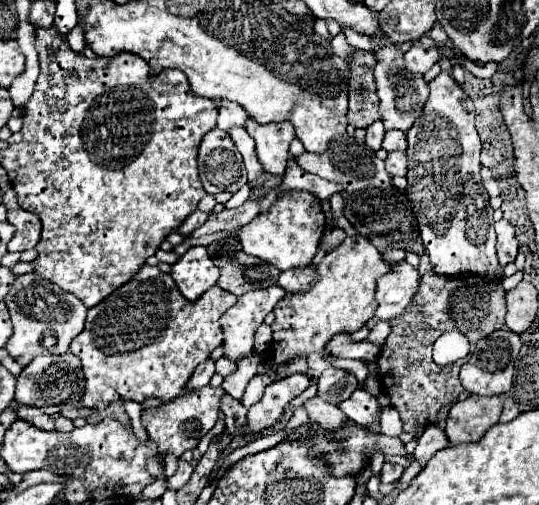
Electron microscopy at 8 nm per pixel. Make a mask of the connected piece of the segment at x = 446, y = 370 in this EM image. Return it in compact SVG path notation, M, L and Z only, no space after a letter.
M432 272L422 276L412 308L408 308L406 314L390 320L392 332L388 334L380 350L380 358L376 360L380 382L384 384L382 388L390 396L390 406L398 410L404 424L434 424L438 408L446 402L456 402L458 394L464 390L458 380L462 360L446 366L434 364L434 340L448 330L458 330L474 346L480 338L504 326L504 296L506 290L502 288L500 280L480 278L478 274L458 274L456 278L444 278Z

